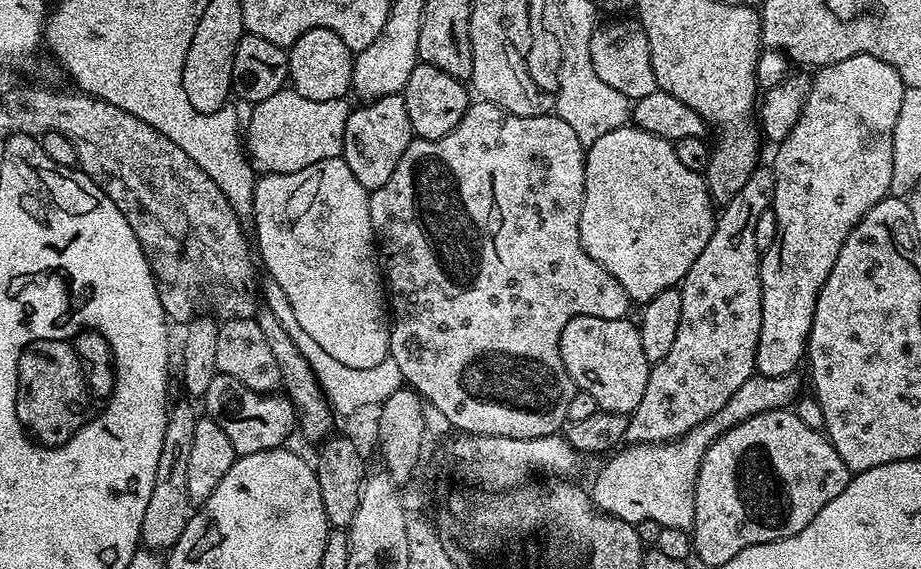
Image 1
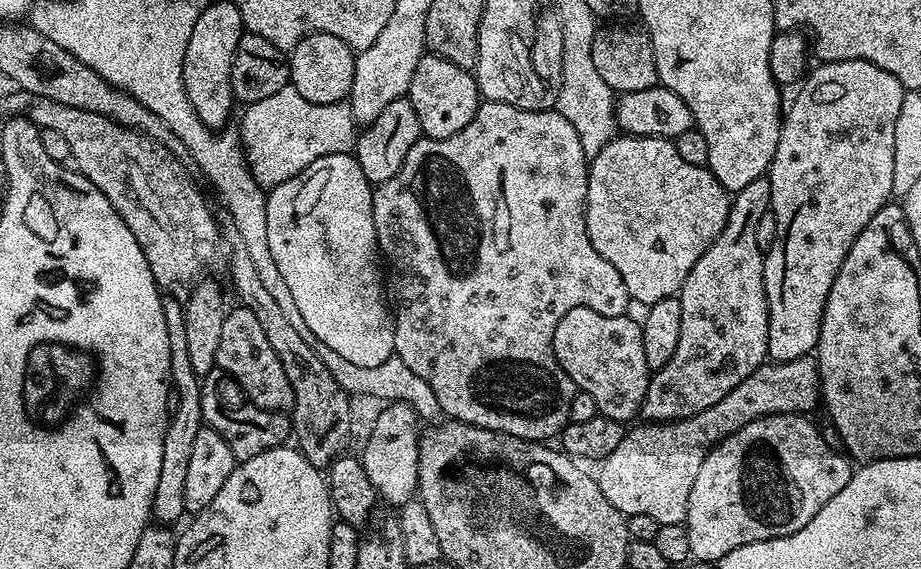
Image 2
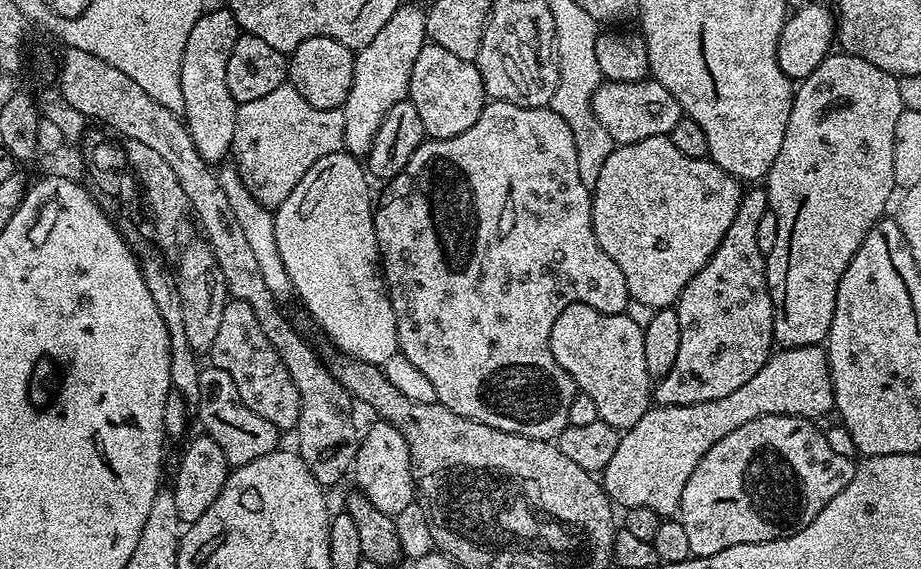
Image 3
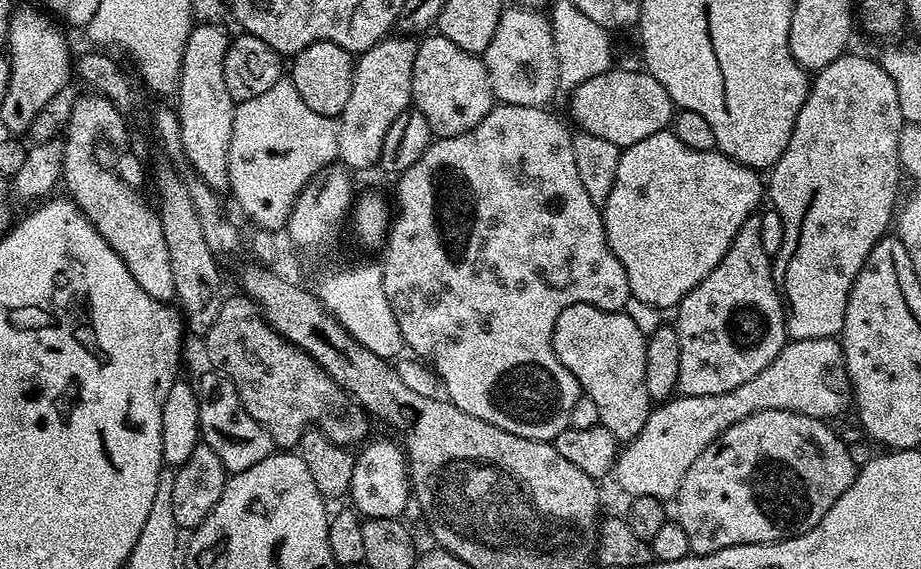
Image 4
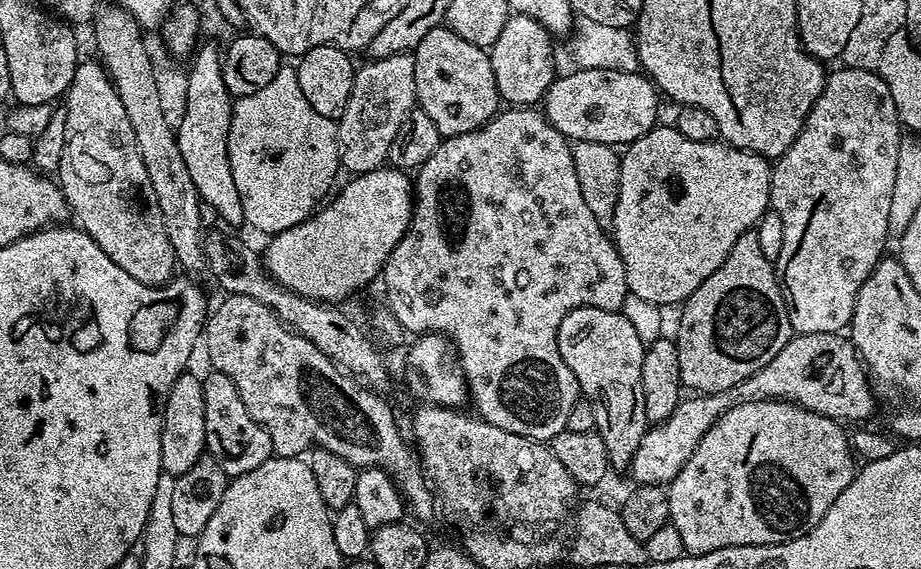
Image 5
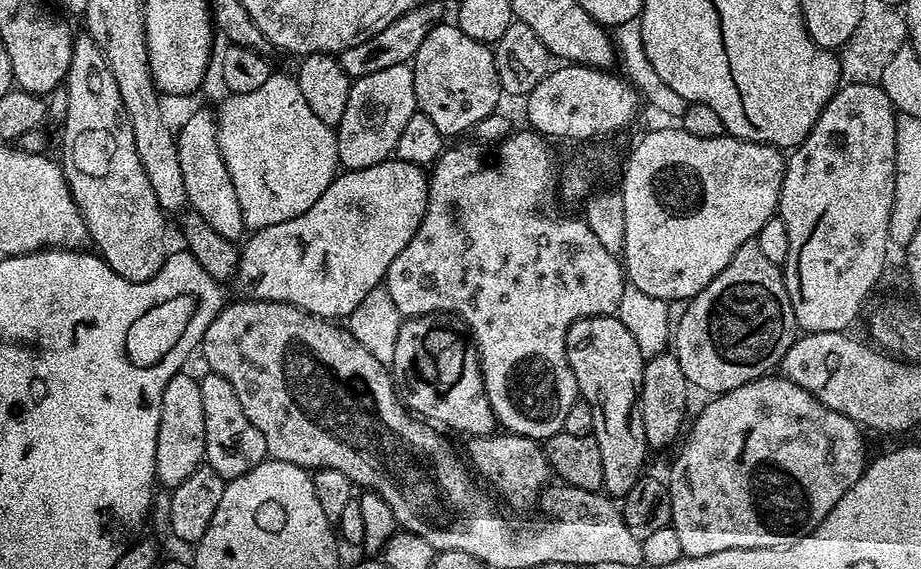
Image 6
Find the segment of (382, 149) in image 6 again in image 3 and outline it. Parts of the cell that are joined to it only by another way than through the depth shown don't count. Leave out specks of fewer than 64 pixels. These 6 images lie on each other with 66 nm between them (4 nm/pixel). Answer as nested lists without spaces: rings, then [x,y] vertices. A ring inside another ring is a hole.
[[[404,2],[398,10],[394,10],[390,22],[386,22],[386,26],[378,30],[377,36],[355,53],[354,82],[350,86],[346,102],[342,105],[343,151],[357,158],[367,157],[374,142],[374,134],[378,134],[378,126],[382,126],[382,118],[386,118],[386,114],[390,114],[390,110],[398,106],[398,102],[406,99],[410,86],[410,70],[414,70],[418,50],[422,50],[427,40],[425,9]]]

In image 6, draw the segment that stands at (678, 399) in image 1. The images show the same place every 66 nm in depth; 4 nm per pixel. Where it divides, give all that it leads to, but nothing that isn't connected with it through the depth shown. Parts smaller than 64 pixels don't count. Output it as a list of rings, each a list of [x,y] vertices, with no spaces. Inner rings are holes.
[[[755,240],[738,246],[738,254],[730,258],[726,270],[722,270],[710,286],[693,296],[683,308],[684,313],[678,316],[674,324],[674,351],[689,385],[693,389],[701,388],[707,394],[729,392],[738,386],[746,386],[746,382],[757,380],[760,376],[769,375],[798,335],[781,265],[768,261]]]

